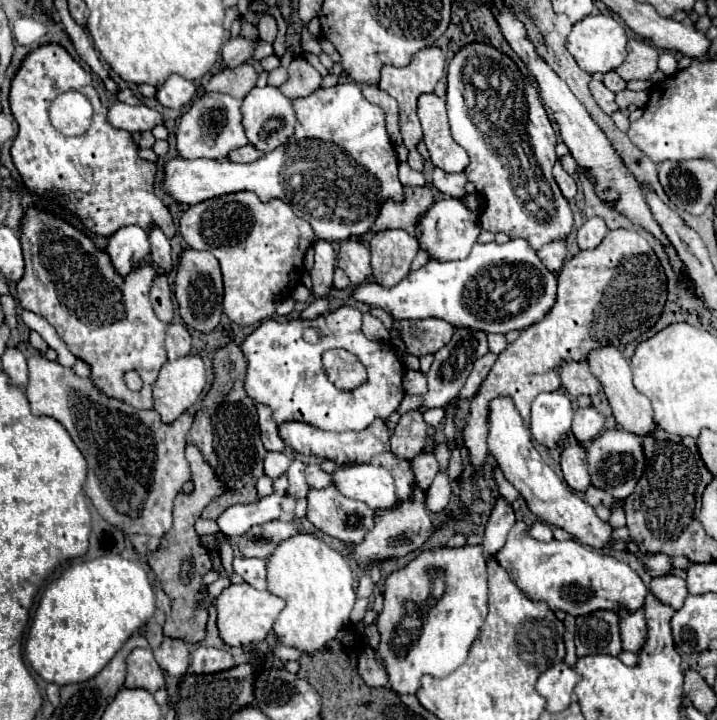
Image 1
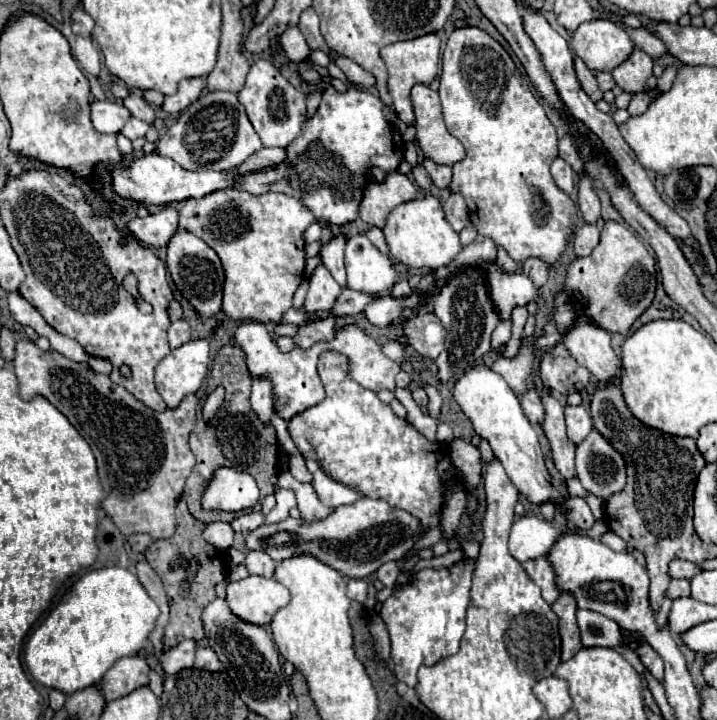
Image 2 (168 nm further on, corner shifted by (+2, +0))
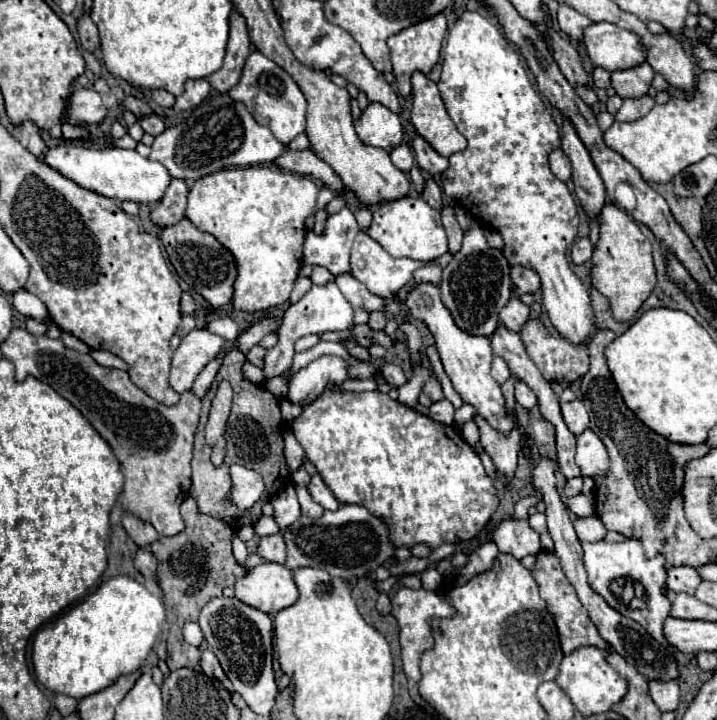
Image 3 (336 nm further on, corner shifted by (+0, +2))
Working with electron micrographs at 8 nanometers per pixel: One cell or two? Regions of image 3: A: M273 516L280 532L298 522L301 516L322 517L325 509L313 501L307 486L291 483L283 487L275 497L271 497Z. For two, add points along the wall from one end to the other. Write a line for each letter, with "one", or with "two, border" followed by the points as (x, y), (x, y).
A: two, border (295, 486), (294, 489), (301, 515)

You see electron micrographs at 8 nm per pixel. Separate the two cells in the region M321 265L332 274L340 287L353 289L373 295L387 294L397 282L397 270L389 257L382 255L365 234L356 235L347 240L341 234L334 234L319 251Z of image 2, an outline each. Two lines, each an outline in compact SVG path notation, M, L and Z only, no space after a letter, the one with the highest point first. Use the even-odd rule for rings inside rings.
M334 234L326 245L321 247L321 265L324 265L332 274L332 278L340 287L347 286L347 274L344 265L345 243L347 239L341 234Z
M365 234L345 243L344 265L347 286L353 291L373 295L387 294L397 282L397 270L389 257L382 255Z

